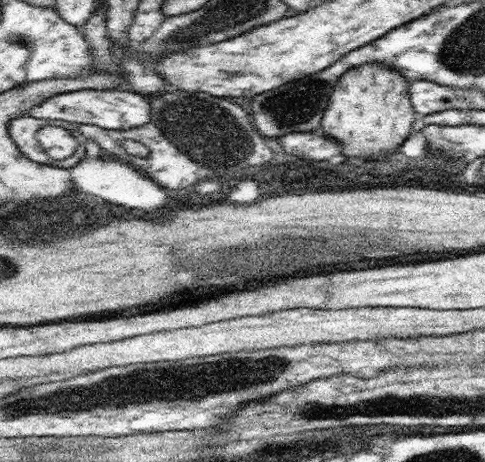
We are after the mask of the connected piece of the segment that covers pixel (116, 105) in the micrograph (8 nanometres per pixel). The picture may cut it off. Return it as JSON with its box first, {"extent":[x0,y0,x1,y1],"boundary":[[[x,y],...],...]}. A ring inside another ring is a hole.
{"extent":[29,88,150,130],"boundary":[[[126,88],[110,90],[82,89],[58,93],[34,106],[29,114],[37,119],[66,120],[81,124],[96,125],[103,129],[124,130],[145,125],[150,120],[150,103],[147,96]]]}

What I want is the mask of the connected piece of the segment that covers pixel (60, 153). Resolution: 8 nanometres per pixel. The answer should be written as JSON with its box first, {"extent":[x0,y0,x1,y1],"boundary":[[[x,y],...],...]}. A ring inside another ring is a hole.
{"extent":[36,125,76,160],"boundary":[[[48,125],[42,127],[36,136],[51,159],[66,160],[76,152],[76,137],[66,128]]]}

